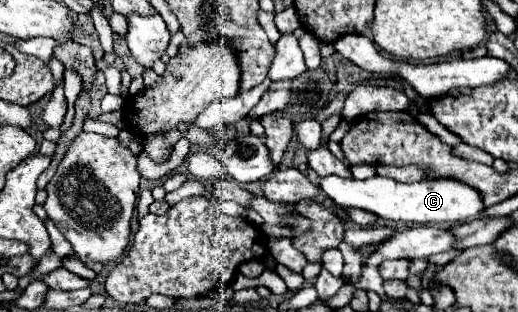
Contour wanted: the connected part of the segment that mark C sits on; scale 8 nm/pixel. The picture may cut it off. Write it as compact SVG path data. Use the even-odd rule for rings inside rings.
M336 174L320 176L320 188L342 208L358 208L372 212L384 220L406 222L406 224L462 224L470 222L484 210L482 196L468 184L458 180L422 180L414 184L402 184L392 178L372 176L366 180L342 178Z

